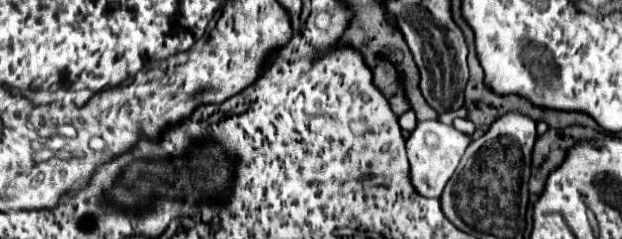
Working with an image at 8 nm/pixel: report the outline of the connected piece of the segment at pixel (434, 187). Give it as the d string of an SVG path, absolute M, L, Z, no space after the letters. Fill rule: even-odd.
M422 121L412 131L412 137L406 141L406 153L410 163L410 181L418 195L422 197L440 197L442 187L448 183L450 175L456 171L460 157L470 145L470 137L452 129L452 125L444 125L440 121Z

